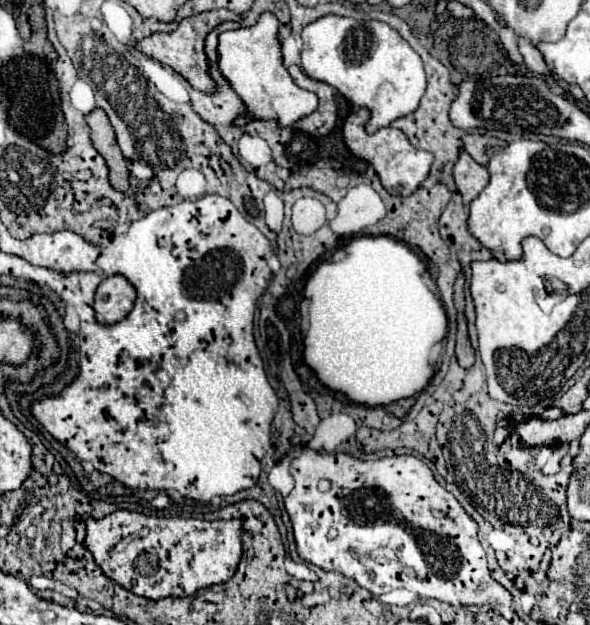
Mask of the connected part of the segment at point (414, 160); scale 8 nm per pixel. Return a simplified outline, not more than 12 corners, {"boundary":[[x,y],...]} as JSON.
{"boundary":[[370,112],[348,114],[346,148],[374,166],[382,186],[410,196],[428,176],[432,154],[404,132],[364,132]]}

